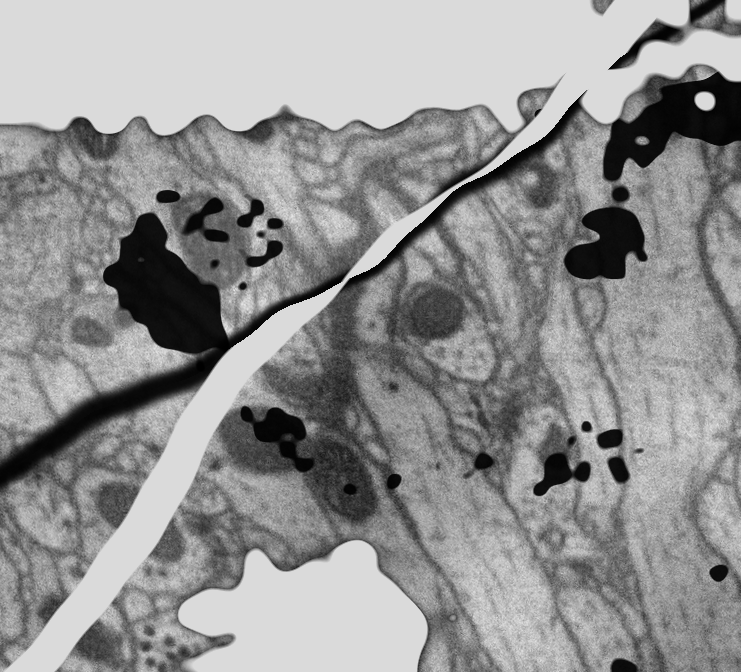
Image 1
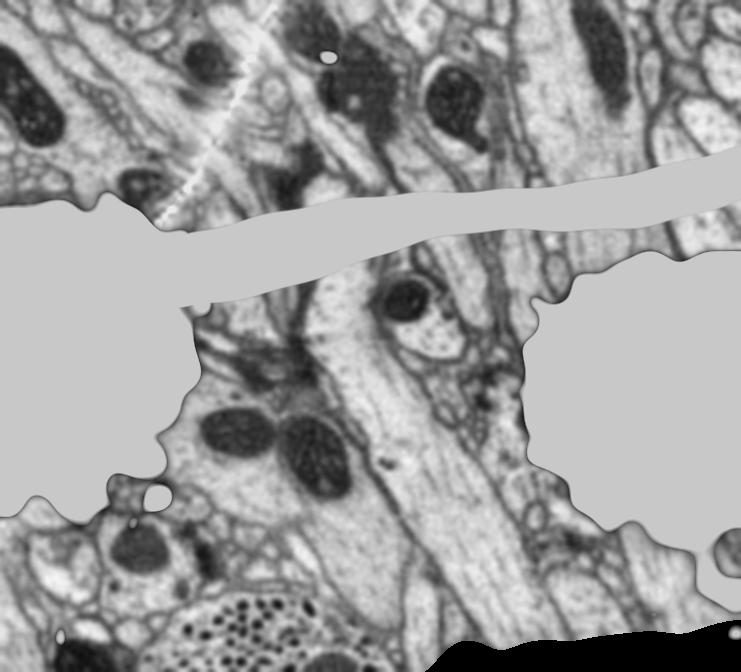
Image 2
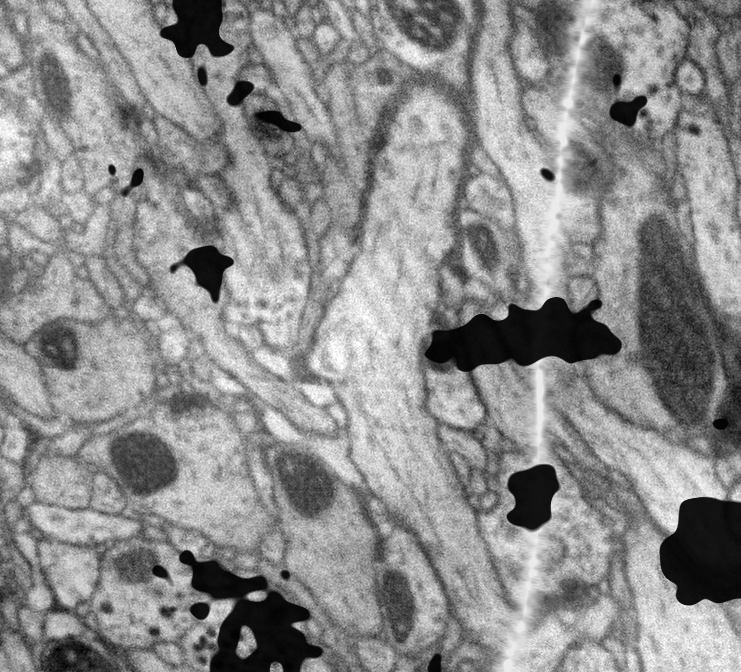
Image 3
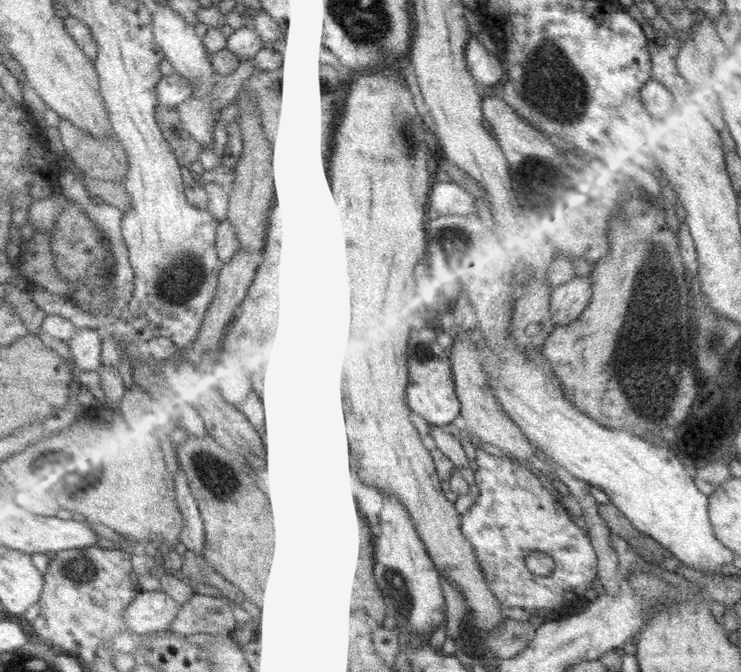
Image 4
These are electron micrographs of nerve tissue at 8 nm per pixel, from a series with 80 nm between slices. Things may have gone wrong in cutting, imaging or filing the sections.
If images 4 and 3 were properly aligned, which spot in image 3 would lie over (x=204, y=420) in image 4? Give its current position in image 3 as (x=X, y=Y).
(x=287, y=422)

